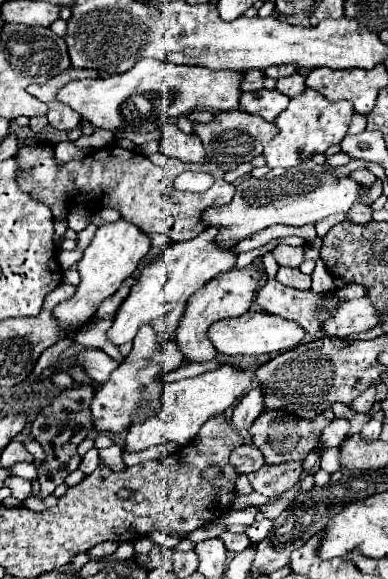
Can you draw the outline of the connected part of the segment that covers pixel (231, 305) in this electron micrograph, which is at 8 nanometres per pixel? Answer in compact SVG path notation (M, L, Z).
M254 261L242 269L230 269L226 273L220 273L188 299L184 317L176 329L176 341L188 361L210 361L216 357L218 351L214 349L214 345L210 345L210 339L206 337L206 329L210 329L214 321L220 321L224 317L240 317L242 313L246 313L254 303L256 291L264 277L266 271L262 261Z

